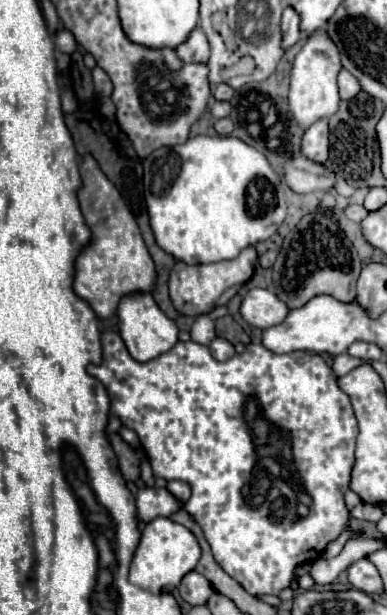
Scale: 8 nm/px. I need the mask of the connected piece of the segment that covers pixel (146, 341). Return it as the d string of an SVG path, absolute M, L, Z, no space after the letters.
M136 293L136 295L122 297L120 307L118 307L118 327L120 327L120 335L124 339L126 349L130 351L132 359L140 361L140 363L146 363L166 351L170 351L178 341L176 323L158 309L158 305L154 303L150 293Z

